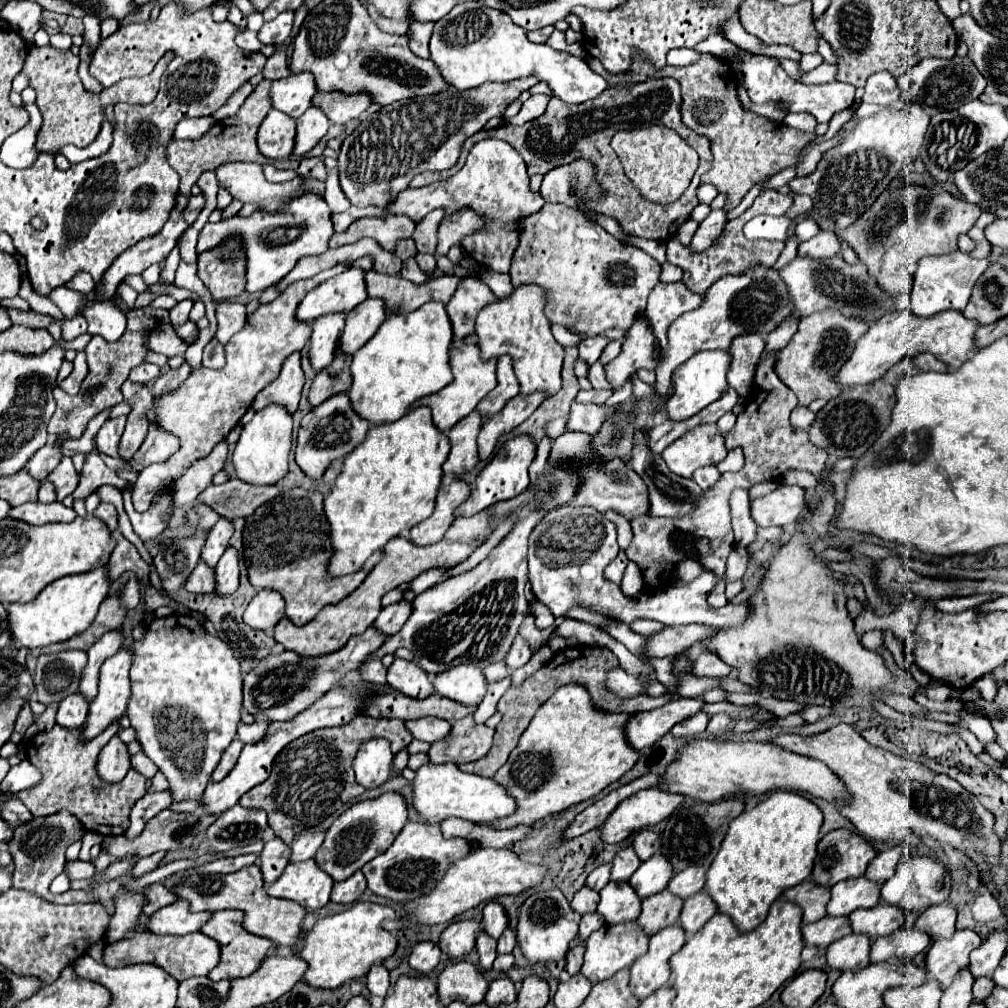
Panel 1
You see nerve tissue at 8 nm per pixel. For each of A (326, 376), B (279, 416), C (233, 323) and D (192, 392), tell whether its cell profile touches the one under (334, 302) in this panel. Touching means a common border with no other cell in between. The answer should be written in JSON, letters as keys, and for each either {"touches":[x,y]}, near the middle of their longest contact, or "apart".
{"A":"apart","B":"apart","C":"apart","D":{"touches":[311,290]}}

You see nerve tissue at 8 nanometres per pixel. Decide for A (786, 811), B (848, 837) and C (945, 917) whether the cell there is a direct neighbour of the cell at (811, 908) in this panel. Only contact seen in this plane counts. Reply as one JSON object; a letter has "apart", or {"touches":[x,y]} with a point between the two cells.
{"A":{"touches":[793,886]},"B":{"touches":[818,883]},"C":"apart"}

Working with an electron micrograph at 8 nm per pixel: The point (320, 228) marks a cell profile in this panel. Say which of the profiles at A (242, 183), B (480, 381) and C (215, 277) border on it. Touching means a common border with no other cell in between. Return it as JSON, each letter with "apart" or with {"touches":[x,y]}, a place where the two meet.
{"A":{"touches":[282,205]},"B":"apart","C":{"touches":[243,256]}}

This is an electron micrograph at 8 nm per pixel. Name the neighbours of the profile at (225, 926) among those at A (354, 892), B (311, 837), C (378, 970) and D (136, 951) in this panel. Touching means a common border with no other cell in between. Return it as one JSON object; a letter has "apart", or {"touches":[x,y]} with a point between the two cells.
{"A":"apart","B":"apart","C":"apart","D":{"touches":[218,946]}}

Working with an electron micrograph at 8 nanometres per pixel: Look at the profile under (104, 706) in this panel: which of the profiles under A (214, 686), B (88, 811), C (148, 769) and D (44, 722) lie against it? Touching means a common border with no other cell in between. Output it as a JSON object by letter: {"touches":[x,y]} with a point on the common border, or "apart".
{"A":{"touches":[129,679]},"B":{"touches":[97,734]},"C":"apart","D":"apart"}

